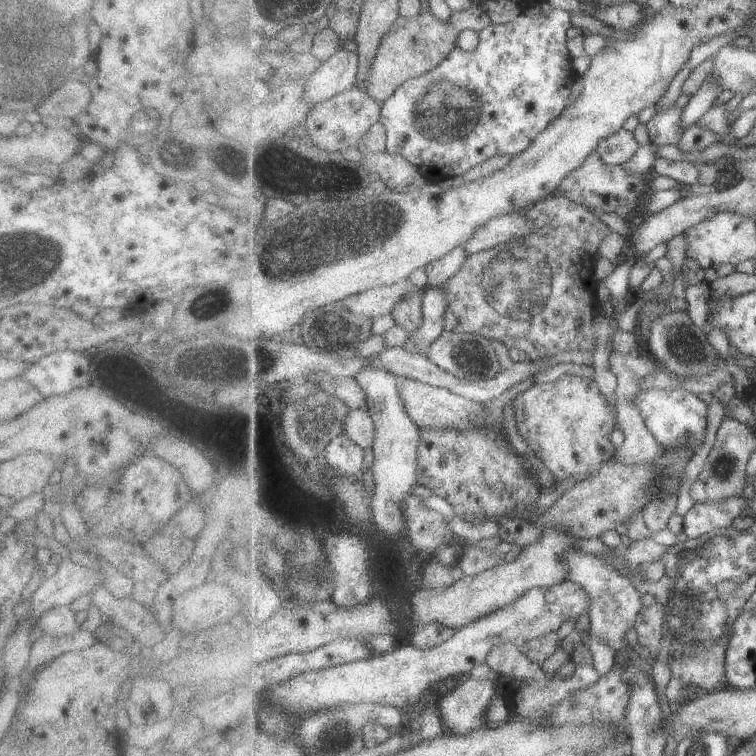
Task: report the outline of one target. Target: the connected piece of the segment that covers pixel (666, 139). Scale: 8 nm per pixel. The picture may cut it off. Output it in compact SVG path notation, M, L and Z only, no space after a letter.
M675 103L674 106L647 117L655 144L680 144L686 132L682 130L685 110L686 107L680 107Z

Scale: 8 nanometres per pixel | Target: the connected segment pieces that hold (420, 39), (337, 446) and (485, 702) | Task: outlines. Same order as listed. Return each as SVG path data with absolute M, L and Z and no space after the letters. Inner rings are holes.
M480 3L480 6L474 6L474 11L476 16L472 16L472 10L470 10L470 16L466 16L466 18L462 12L456 11L452 22L435 16L431 11L420 12L418 16L398 20L382 41L382 46L374 61L372 74L370 74L368 92L377 101L384 104L396 94L396 90L404 82L412 80L412 78L420 78L420 76L432 72L434 68L438 68L438 65L442 64L455 49L458 36L466 30L464 29L466 26L476 28L479 34L493 23L490 11L485 4ZM464 22L466 22L466 26L464 26Z
M347 433L336 437L325 450L327 464L340 476L358 476L367 469L366 448L356 444Z
M495 672L499 678L497 680L476 680L474 677L461 680L456 687L443 696L441 700L441 713L443 714L442 722L443 726L447 728L448 731L459 734L460 736L468 736L470 732L476 732L488 725L486 722L486 714L490 712L490 707L492 706L492 701L496 694L498 681L500 679L500 674Z

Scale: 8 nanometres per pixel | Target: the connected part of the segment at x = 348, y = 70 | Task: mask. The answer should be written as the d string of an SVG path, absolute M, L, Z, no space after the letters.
M340 49L330 60L322 63L322 70L308 82L306 100L310 104L324 104L358 83L361 54Z

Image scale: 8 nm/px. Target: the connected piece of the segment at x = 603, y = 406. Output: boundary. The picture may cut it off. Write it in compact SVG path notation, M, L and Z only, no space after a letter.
M572 374L562 375L551 383L536 383L513 402L515 420L521 436L558 481L572 476L577 477L579 481L592 478L602 470L604 464L615 458L617 450L610 434L618 424L619 410L616 410L616 407L616 404L610 404L606 395L600 391L598 382L592 377Z

